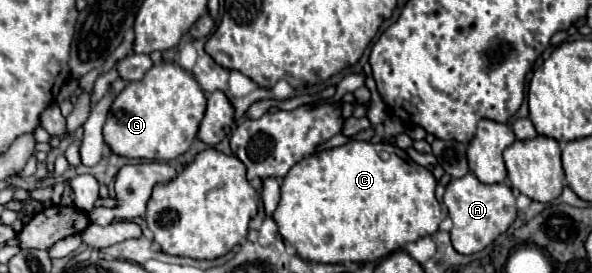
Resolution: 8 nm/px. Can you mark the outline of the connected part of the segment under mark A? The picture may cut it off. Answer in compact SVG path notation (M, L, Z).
M472 173L460 179L452 179L448 183L446 193L444 193L444 205L448 207L448 215L454 221L454 227L450 231L452 245L462 255L482 251L498 235L502 235L516 219L516 199L514 199L512 189L504 183L484 185Z

